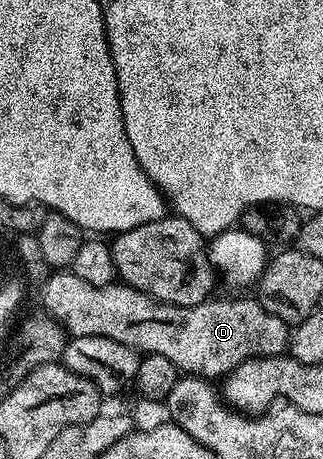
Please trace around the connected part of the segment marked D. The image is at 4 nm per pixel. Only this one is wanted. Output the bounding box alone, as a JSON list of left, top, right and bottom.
[42,269,292,381]

